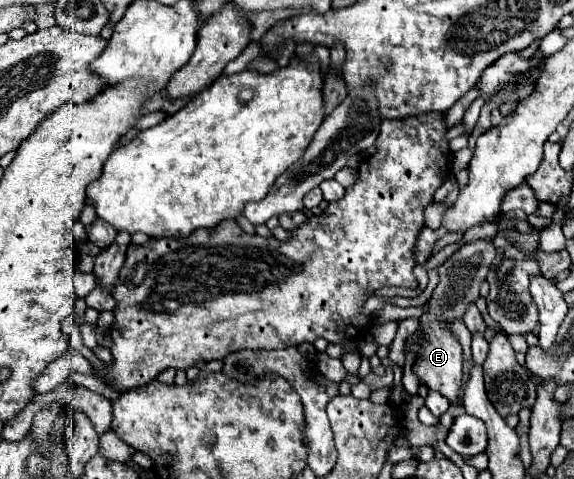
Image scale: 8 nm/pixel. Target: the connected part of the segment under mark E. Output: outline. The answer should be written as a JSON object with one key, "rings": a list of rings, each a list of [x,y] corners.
{"rings":[[[480,239],[462,245],[444,265],[438,267],[438,285],[426,303],[426,313],[420,317],[420,339],[422,343],[408,343],[408,353],[416,355],[412,371],[418,377],[420,383],[424,383],[428,389],[440,391],[444,397],[454,403],[458,399],[458,389],[462,385],[462,345],[458,337],[450,329],[448,319],[462,319],[466,313],[466,307],[470,303],[476,303],[480,297],[480,285],[486,281],[486,275],[490,271],[490,263],[496,259],[496,247],[490,239]]]}

